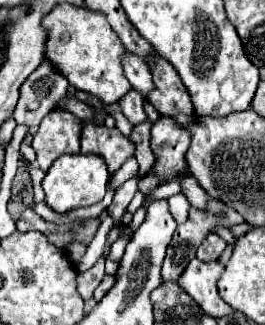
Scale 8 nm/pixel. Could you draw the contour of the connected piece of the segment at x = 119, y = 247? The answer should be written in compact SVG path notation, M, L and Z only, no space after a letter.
M124 233L121 235L112 245L109 252L109 257L113 257L115 261L119 261L121 259L121 255L123 255L125 251L125 247L130 241L130 237L128 234Z

